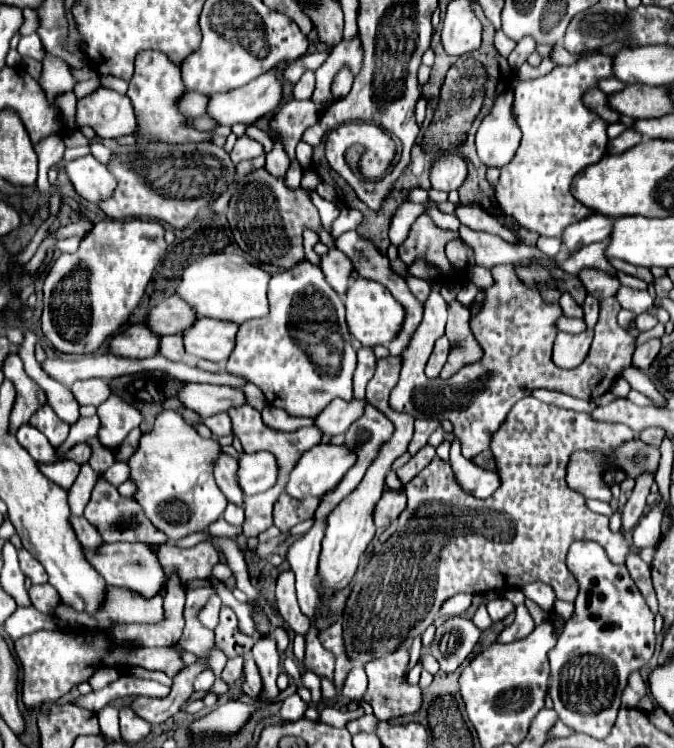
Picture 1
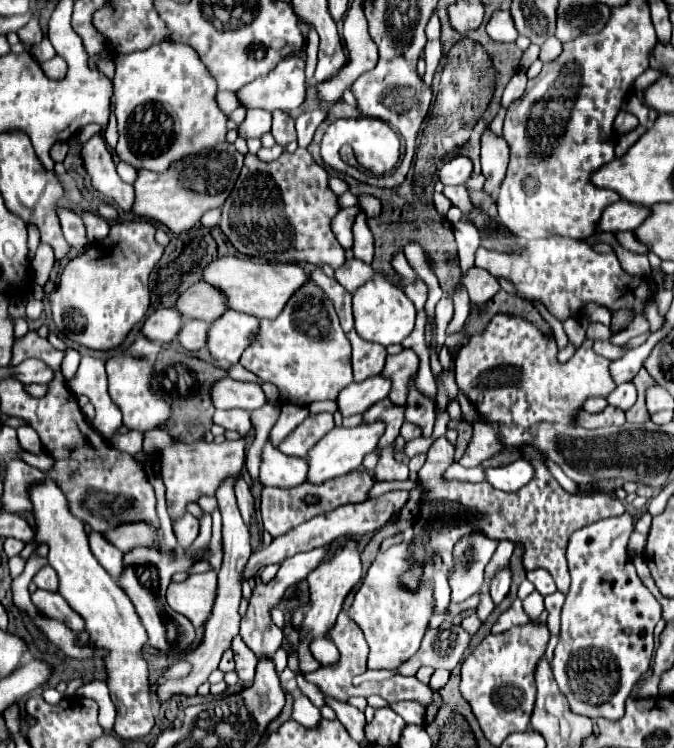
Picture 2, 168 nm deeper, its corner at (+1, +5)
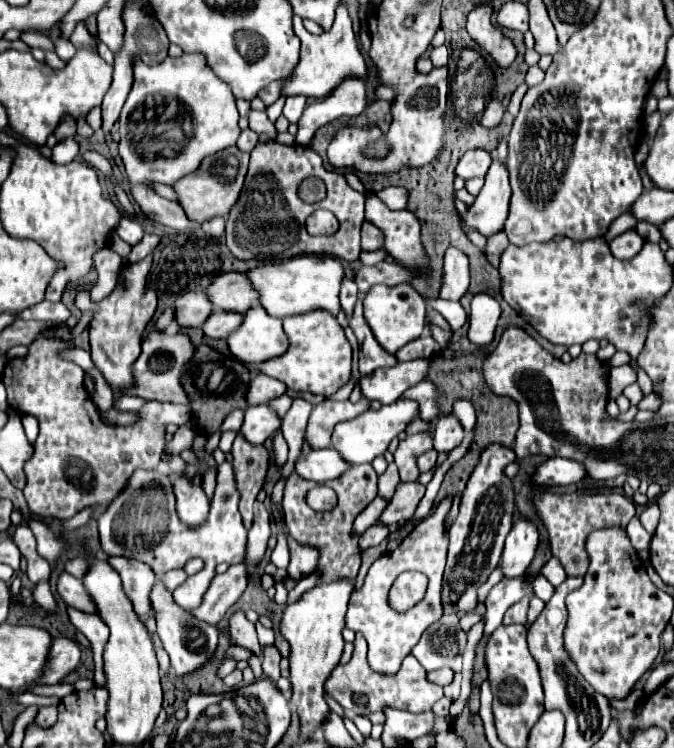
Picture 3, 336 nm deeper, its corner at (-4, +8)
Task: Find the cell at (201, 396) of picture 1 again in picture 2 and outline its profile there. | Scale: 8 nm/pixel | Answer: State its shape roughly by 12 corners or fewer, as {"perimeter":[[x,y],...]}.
{"perimeter":[[231,377],[215,383],[211,399],[217,409],[267,403],[259,383]]}

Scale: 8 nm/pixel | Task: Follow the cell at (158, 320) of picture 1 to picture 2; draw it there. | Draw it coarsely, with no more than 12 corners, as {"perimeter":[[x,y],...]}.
{"perimeter":[[201,281],[177,299],[183,317],[213,323],[229,307],[217,287]]}

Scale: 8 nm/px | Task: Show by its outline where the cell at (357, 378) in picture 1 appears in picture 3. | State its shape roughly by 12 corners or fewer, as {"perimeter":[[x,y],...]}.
{"perimeter":[[362,298],[350,318],[360,344],[360,374],[396,364],[372,336],[362,316]]}

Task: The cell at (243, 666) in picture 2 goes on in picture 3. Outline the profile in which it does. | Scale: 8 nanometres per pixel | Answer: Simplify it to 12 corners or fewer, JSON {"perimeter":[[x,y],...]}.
{"perimeter":[[242,612],[230,618],[234,646],[260,656],[256,628]]}

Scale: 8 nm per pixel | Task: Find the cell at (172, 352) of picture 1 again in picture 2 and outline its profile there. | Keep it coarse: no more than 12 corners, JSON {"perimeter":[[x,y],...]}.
{"perimeter":[[185,319],[179,343],[197,351],[207,343],[209,323]]}

